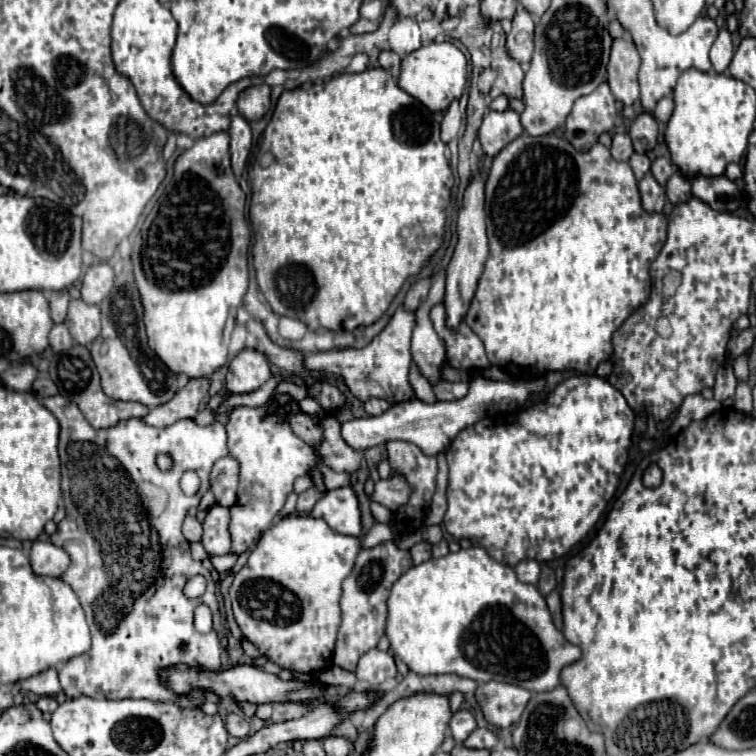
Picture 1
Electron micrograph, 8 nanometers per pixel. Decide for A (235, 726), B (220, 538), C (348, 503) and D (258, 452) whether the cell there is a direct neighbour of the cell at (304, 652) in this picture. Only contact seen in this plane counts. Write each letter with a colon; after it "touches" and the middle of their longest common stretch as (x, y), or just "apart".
A: apart
B: apart
C: touches (332, 529)
D: touches (271, 524)

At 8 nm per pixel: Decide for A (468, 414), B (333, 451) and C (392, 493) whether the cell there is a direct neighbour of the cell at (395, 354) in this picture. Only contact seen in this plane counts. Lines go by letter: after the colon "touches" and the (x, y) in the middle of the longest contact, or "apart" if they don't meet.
A: touches (402, 401)
B: apart
C: apart

